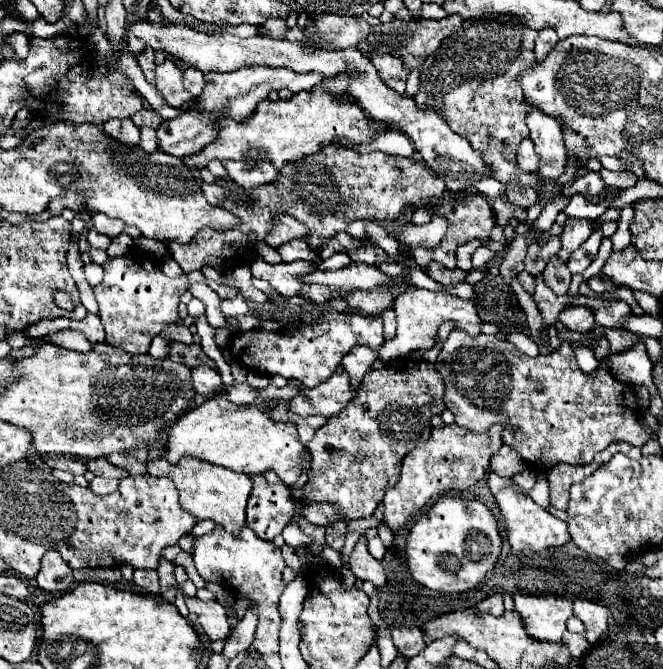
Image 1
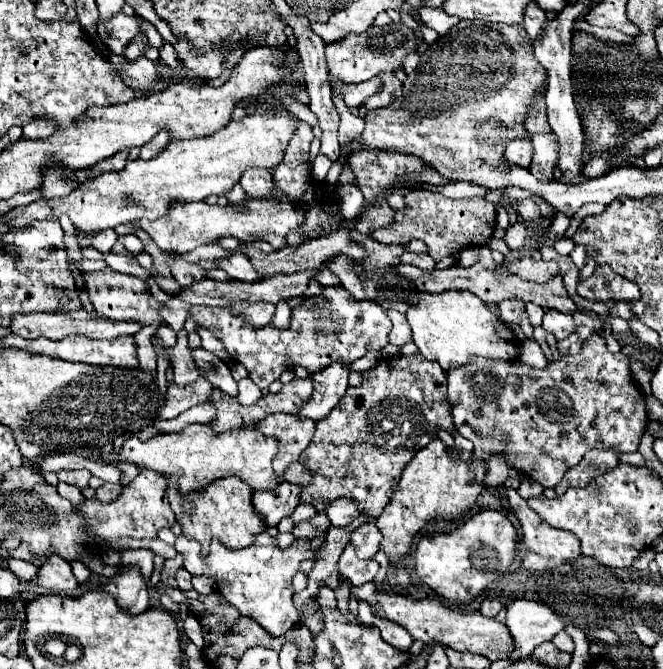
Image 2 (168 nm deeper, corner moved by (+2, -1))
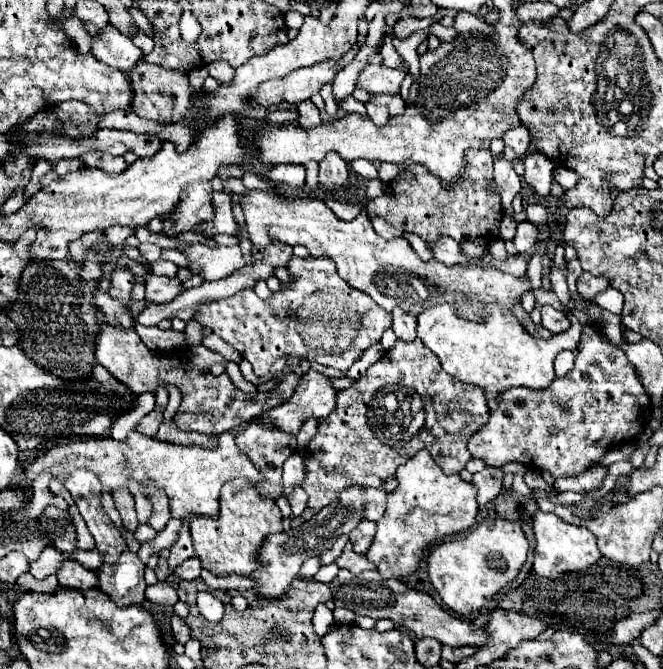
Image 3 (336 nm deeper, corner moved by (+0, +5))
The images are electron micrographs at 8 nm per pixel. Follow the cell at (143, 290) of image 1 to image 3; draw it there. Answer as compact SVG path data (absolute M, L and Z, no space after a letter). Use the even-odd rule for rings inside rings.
M116 268L110 276L108 296L130 306L132 304L132 288L136 284L136 276L128 268Z

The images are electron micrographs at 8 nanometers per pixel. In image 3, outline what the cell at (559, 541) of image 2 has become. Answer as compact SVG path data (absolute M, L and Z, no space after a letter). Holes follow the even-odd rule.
M538 510L534 514L534 534L536 534L534 572L538 576L556 578L562 572L586 570L602 556L598 546L596 546L596 538L594 538L594 534L588 528L566 524L556 514L546 514L546 512Z

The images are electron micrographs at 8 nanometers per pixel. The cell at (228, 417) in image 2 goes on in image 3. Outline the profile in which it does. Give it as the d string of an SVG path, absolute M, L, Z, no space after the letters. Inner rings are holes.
M102 324L96 342L94 342L94 356L96 362L102 364L108 372L112 372L120 382L124 382L134 394L144 394L144 392L156 392L156 386L166 386L166 384L176 384L182 390L182 404L174 416L174 422L178 424L180 430L186 432L200 432L206 436L218 436L222 432L236 432L242 426L246 426L252 418L262 414L264 410L272 410L280 404L284 404L296 390L300 376L288 374L274 390L264 392L264 394L254 394L254 398L240 400L238 390L230 382L226 374L212 376L210 372L202 372L194 364L188 362L186 352L152 352L148 350L142 340L138 338L134 328L116 328L110 324ZM258 400L258 402L256 402Z

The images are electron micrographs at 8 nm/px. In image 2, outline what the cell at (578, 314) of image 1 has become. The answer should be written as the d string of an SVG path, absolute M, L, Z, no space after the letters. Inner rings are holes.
M548 310L544 314L544 320L542 320L542 328L550 334L556 336L556 340L562 340L566 336L570 336L574 332L574 320L572 320L572 314L562 314L558 310Z

